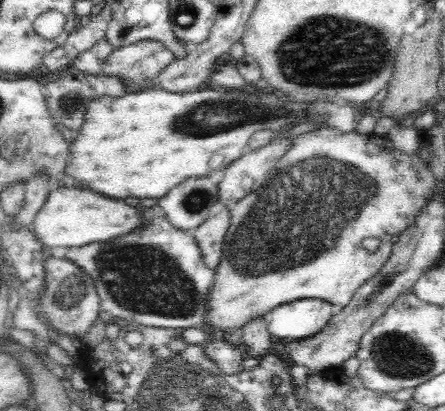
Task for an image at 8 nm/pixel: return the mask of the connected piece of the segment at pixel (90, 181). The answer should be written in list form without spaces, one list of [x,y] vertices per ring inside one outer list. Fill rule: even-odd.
[[[262,85],[243,91],[205,88],[178,94],[154,89],[137,91],[124,98],[104,97],[89,102],[83,118],[83,128],[79,130],[77,138],[69,143],[71,156],[67,160],[66,174],[81,180],[93,192],[120,200],[127,196],[138,199],[163,198],[185,180],[212,178],[215,173],[225,171],[247,152],[249,139],[255,132],[268,130],[276,135],[299,124],[311,124],[313,128],[328,126],[345,134],[357,130],[355,109],[348,102],[299,98],[280,94]]]

